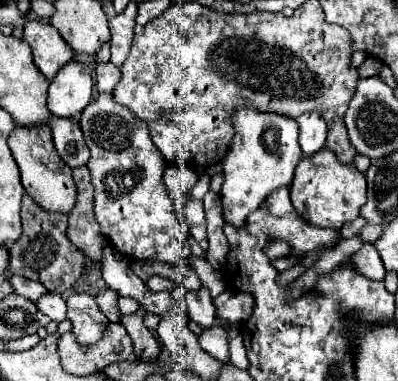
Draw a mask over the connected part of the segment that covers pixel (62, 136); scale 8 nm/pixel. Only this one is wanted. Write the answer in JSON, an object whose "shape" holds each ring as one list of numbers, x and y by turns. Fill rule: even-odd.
{"shape":[[52,117,50,129,52,129,52,137,54,137,54,147,60,155,60,159,68,167,74,169,78,165,84,165,90,159,90,151,84,143,78,121,64,119,64,117]]}

